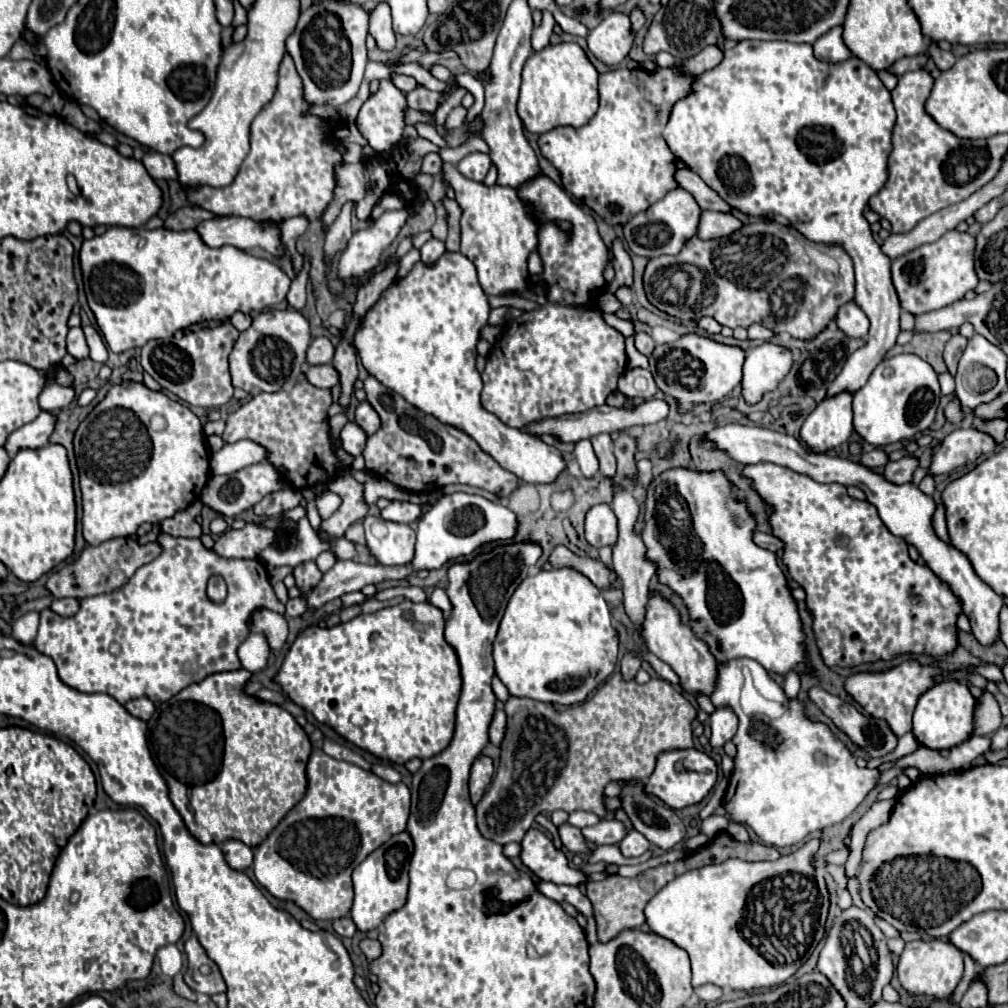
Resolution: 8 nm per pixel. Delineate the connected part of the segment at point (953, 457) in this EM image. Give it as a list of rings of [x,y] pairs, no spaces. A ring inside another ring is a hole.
[[[958,428],[944,438],[940,448],[936,450],[930,468],[916,468],[914,484],[918,484],[926,474],[946,474],[958,466],[968,462],[976,462],[982,454],[994,454],[996,444],[988,434],[976,432],[974,428]]]

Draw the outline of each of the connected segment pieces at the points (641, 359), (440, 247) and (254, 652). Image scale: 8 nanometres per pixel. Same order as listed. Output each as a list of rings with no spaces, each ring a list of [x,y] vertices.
[[[626,338],[626,354],[628,354],[628,368],[648,368],[648,358],[634,348],[634,338]]]
[[[428,240],[422,248],[420,248],[420,260],[426,264],[426,266],[432,266],[432,264],[436,264],[436,260],[442,256],[446,252],[446,248],[444,248],[444,242],[440,242],[440,240]]]
[[[250,632],[250,636],[244,640],[244,644],[240,644],[238,648],[238,658],[244,670],[248,672],[258,672],[266,666],[270,656],[270,646],[264,634],[258,632]]]

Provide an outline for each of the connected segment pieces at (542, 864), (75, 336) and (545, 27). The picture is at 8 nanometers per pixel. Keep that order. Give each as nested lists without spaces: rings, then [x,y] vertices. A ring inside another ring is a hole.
[[[528,830],[522,840],[522,862],[540,878],[554,884],[580,886],[588,882],[588,876],[580,870],[570,870],[566,856],[554,848],[552,840],[540,830]]]
[[[70,328],[70,332],[68,332],[68,352],[72,356],[76,356],[78,360],[88,356],[88,344],[86,344],[82,328]]]
[[[542,10],[542,22],[540,22],[540,26],[534,28],[534,34],[532,34],[532,48],[534,50],[542,50],[542,48],[546,48],[550,44],[554,24],[556,24],[556,20],[554,20],[552,12]]]

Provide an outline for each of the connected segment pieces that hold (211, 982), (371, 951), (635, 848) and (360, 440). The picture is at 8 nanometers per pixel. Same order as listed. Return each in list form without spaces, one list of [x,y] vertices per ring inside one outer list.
[[[192,934],[184,944],[186,956],[188,956],[188,970],[184,974],[184,982],[194,990],[202,994],[218,994],[226,992],[226,984],[222,980],[222,974],[218,966],[208,958],[206,950],[198,942],[198,938]]]
[[[364,938],[364,940],[360,942],[360,950],[366,954],[368,960],[376,960],[376,958],[380,956],[380,952],[382,952],[380,942],[378,942],[378,940],[370,940],[370,938]]]
[[[630,830],[628,836],[620,842],[620,850],[624,856],[642,856],[650,848],[650,842],[636,830]]]
[[[348,422],[348,424],[342,428],[342,432],[340,432],[340,440],[342,440],[342,448],[344,448],[348,454],[358,456],[358,454],[362,454],[368,436],[366,436],[366,432],[364,432],[358,424]]]

